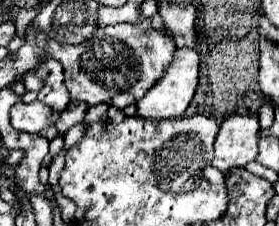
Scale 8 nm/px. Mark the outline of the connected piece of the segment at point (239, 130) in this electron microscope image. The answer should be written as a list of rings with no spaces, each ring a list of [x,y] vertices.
[[[229,116],[223,120],[217,140],[213,166],[227,174],[233,166],[245,166],[255,160],[259,150],[259,118],[257,116]]]

